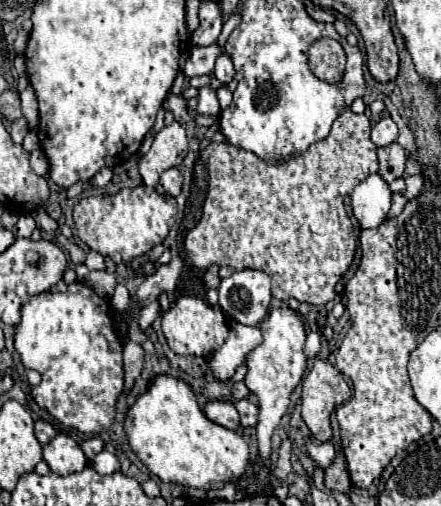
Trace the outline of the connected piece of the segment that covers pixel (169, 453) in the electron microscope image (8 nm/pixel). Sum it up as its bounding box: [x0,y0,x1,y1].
[125,377,249,489]

